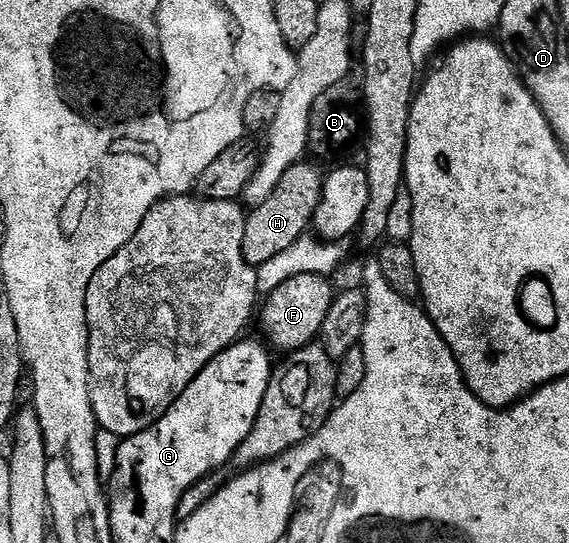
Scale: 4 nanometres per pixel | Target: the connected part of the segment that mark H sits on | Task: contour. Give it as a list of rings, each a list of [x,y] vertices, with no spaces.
[[[301,161],[286,169],[282,181],[278,181],[278,189],[270,193],[262,205],[251,208],[244,220],[244,236],[242,237],[242,253],[252,267],[258,268],[273,260],[278,253],[285,252],[313,226],[318,201],[322,197],[325,172],[315,167],[315,162]]]

